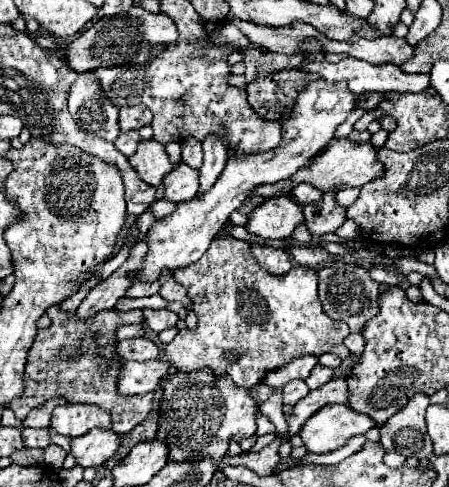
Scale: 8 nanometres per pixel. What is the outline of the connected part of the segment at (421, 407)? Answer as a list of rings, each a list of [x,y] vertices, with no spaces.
[[[415,394],[403,410],[399,410],[379,428],[385,452],[397,452],[405,458],[417,458],[419,462],[427,460],[427,456],[433,452],[425,426],[427,406],[429,396]]]

